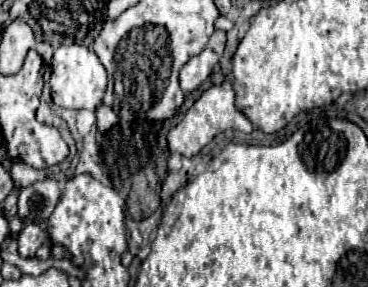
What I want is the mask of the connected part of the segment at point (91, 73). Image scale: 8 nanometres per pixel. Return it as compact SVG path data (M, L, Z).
M61 45L51 61L51 95L53 103L65 109L97 109L107 87L105 67L97 59L95 51L83 45Z

